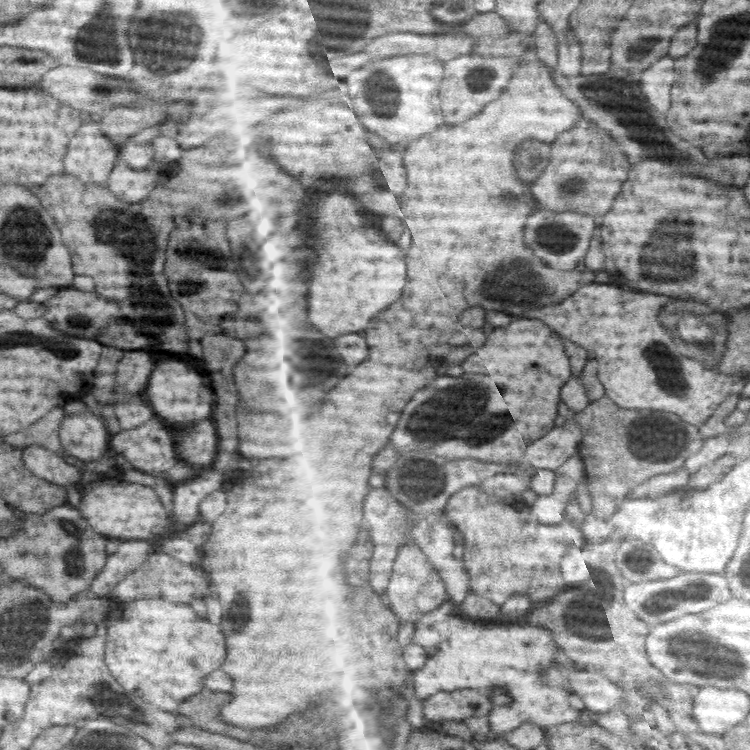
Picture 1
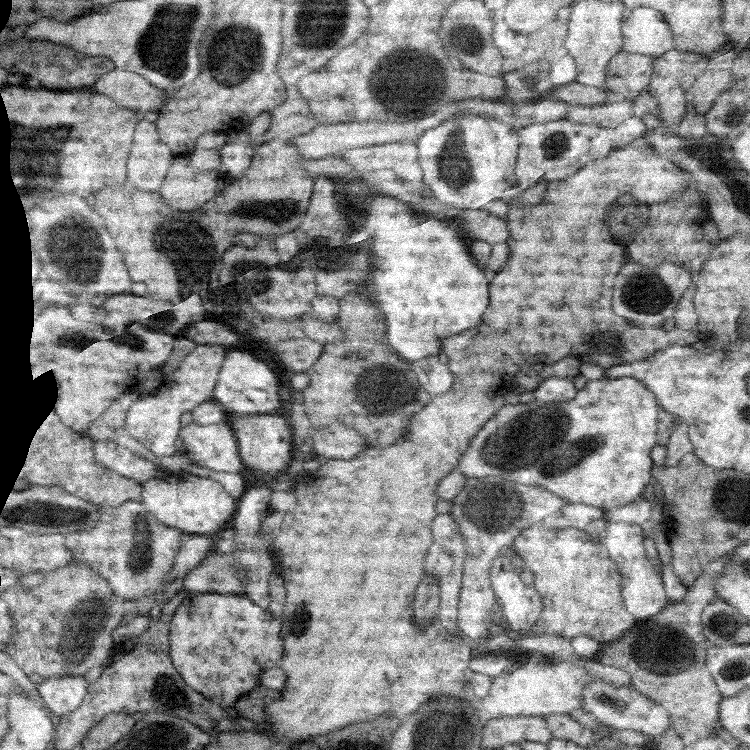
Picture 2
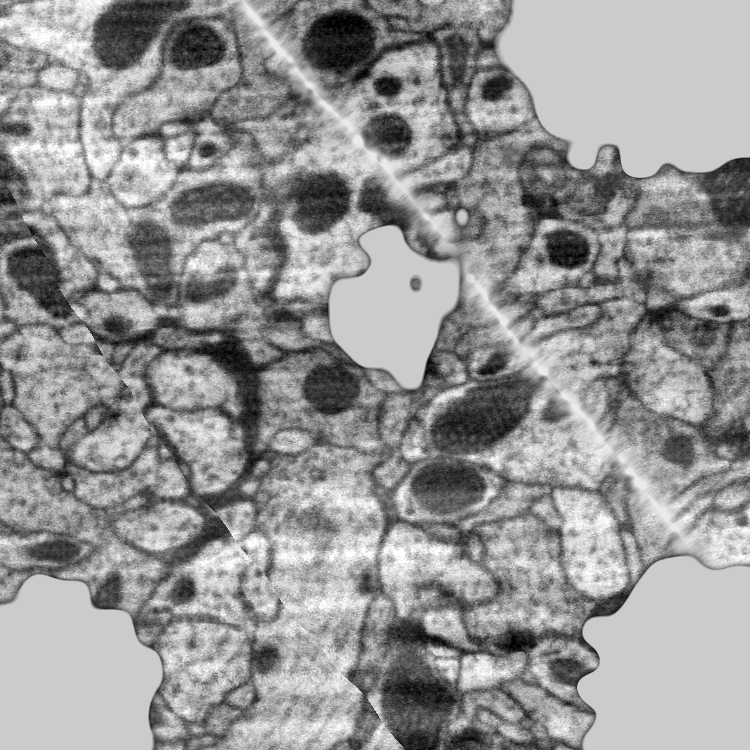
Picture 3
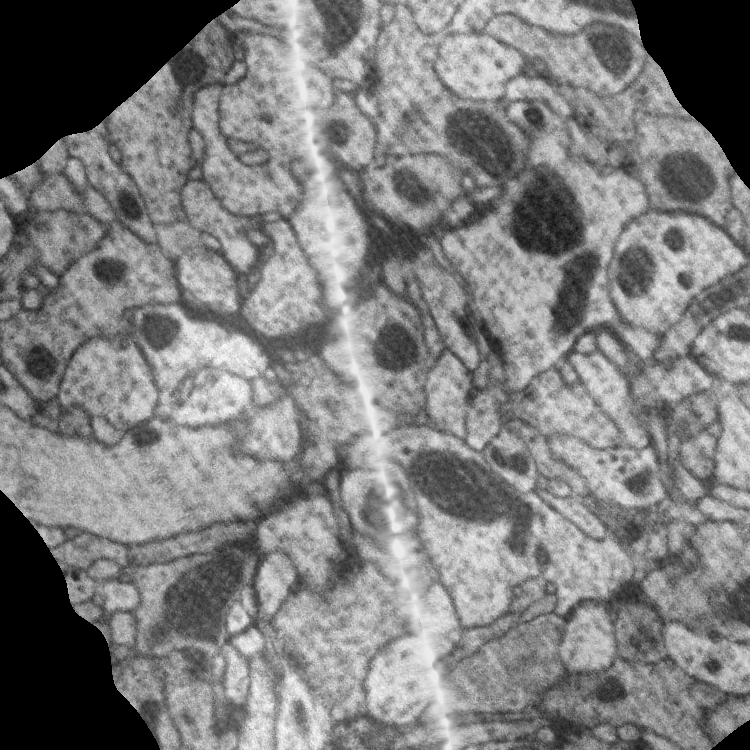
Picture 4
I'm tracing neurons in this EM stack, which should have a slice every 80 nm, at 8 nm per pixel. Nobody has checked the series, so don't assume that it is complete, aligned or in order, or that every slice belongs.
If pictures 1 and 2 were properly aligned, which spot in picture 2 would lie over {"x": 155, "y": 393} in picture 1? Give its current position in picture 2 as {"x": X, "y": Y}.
{"x": 228, "y": 390}

